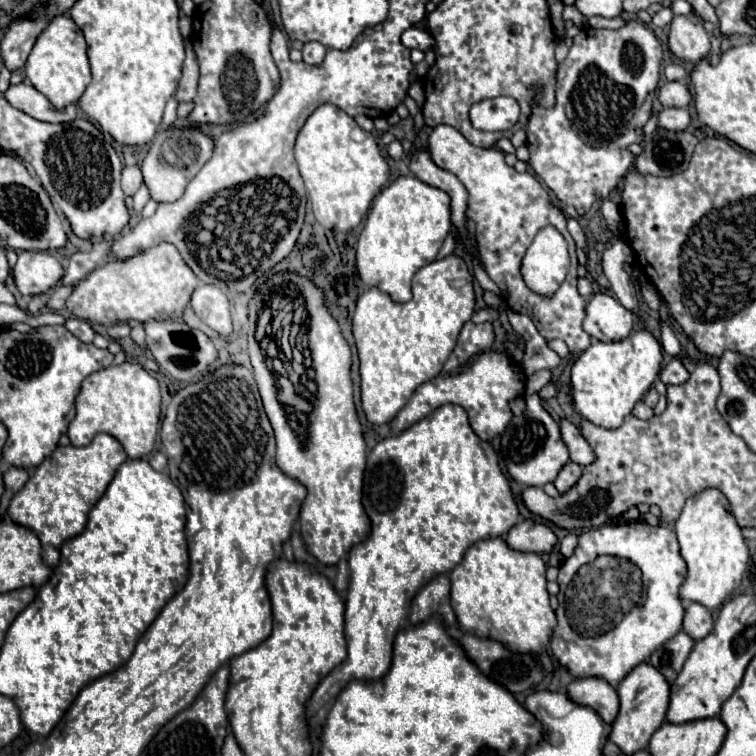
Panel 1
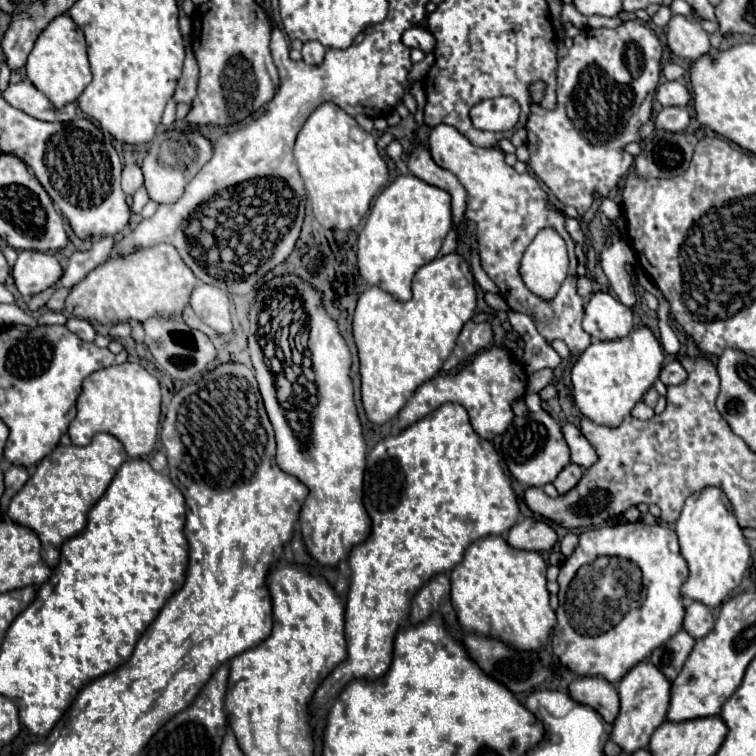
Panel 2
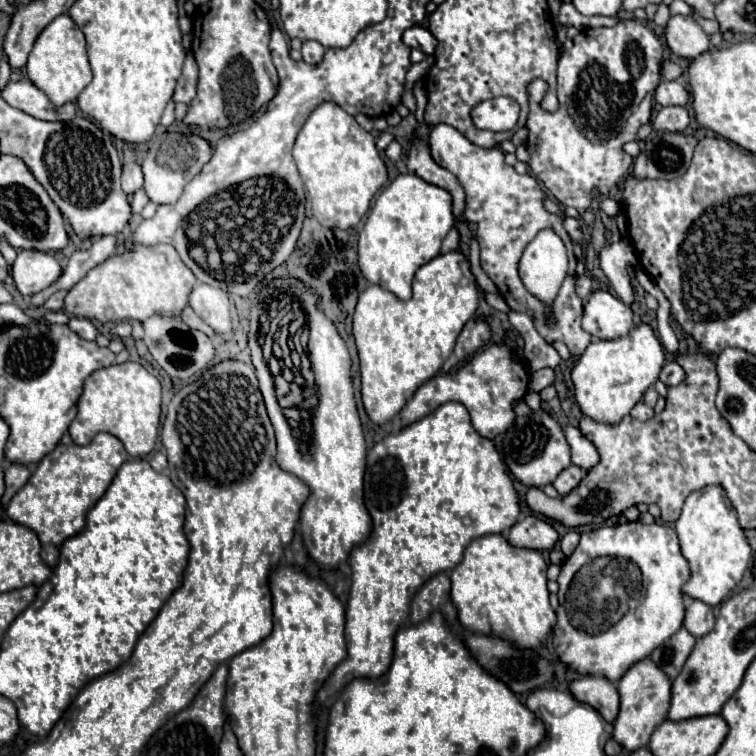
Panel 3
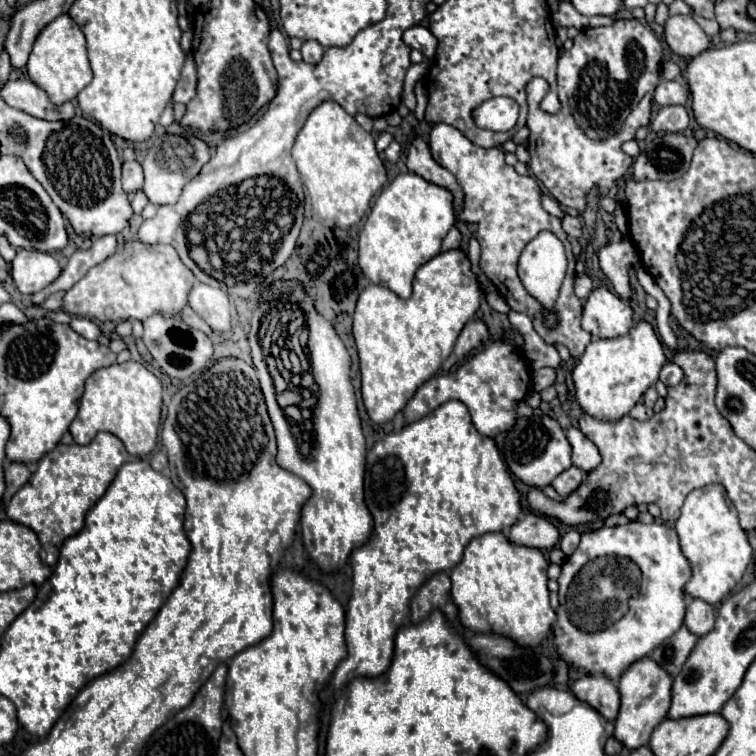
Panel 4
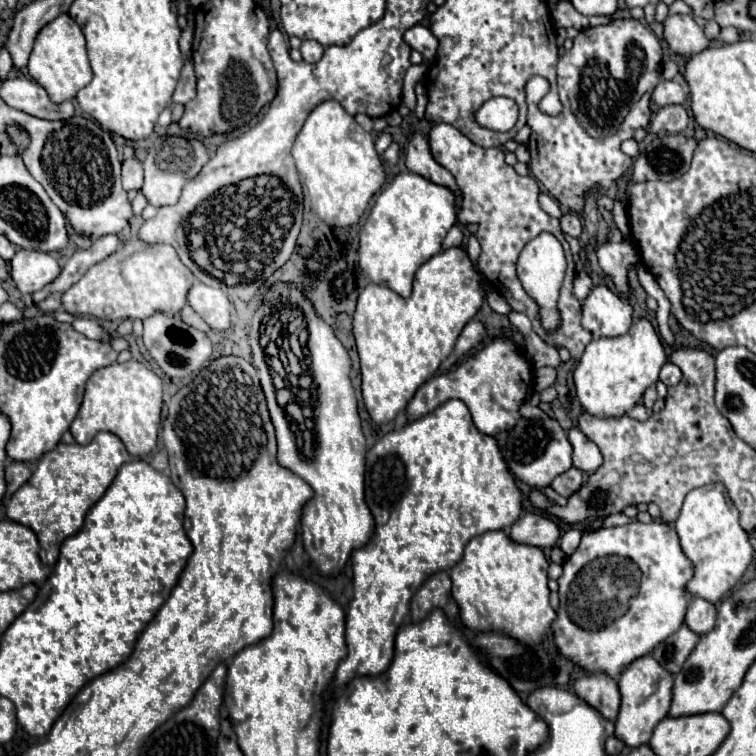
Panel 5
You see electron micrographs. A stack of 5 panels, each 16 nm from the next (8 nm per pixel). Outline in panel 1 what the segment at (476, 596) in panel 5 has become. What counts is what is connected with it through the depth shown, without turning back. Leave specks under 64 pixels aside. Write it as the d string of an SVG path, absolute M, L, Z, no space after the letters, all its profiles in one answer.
M502 538L480 540L450 572L450 604L462 630L504 644L516 654L542 654L556 626L548 602L546 564L538 554L510 550Z

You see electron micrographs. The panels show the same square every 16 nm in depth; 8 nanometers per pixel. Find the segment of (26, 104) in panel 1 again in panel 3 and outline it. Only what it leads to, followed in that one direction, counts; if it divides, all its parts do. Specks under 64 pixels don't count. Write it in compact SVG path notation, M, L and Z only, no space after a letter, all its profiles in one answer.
M24 78L20 82L8 82L8 86L2 90L2 98L10 106L14 106L38 120L68 122L76 116L74 104L64 104L62 108L56 108L48 100L48 96L44 92L40 92L28 78Z

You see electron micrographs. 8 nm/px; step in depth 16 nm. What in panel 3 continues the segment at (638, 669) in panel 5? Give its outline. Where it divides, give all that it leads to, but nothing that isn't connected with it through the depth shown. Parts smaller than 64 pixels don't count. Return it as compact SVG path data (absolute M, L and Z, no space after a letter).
M650 658L640 660L634 664L616 684L618 694L620 694L620 714L614 720L614 732L612 740L618 742L624 750L634 752L638 748L648 746L648 740L652 732L666 720L668 708L670 708L670 688L672 680L652 664Z

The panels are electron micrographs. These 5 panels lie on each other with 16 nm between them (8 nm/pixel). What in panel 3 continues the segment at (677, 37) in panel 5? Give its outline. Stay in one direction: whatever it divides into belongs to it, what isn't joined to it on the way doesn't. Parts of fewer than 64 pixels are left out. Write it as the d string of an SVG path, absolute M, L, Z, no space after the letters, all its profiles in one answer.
M672 16L666 26L666 40L670 50L686 60L694 60L710 50L708 34L692 16Z

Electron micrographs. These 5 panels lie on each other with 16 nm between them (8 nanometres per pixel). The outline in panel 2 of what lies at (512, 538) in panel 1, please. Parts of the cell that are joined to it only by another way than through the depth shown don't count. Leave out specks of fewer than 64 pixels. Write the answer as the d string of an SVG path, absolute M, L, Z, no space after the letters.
M524 518L520 524L510 528L506 540L508 544L512 544L512 548L524 548L528 552L542 554L554 548L558 536L548 524L536 522L534 518Z

